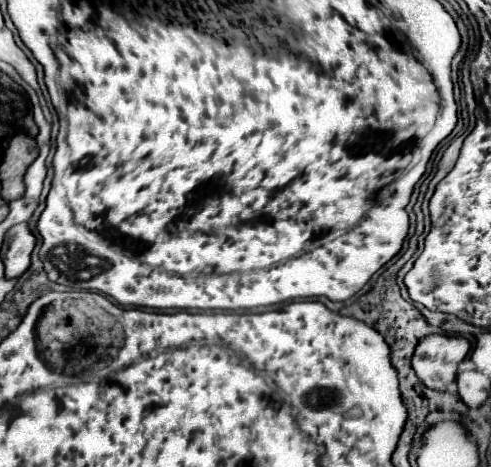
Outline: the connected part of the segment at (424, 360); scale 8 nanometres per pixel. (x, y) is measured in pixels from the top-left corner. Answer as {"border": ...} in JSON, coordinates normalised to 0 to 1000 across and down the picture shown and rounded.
{"border":[[[870,717],[853,730],[841,764],[841,790],[857,820],[882,837],[923,829],[935,777],[955,756],[955,730],[943,722]]]}

